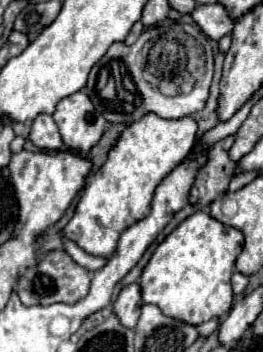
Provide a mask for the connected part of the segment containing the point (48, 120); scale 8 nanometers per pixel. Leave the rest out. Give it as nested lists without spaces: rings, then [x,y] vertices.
[[[39,114],[33,120],[29,140],[37,148],[43,148],[43,150],[61,150],[63,148],[63,140],[59,136],[57,124],[55,124],[55,120],[49,114]]]

